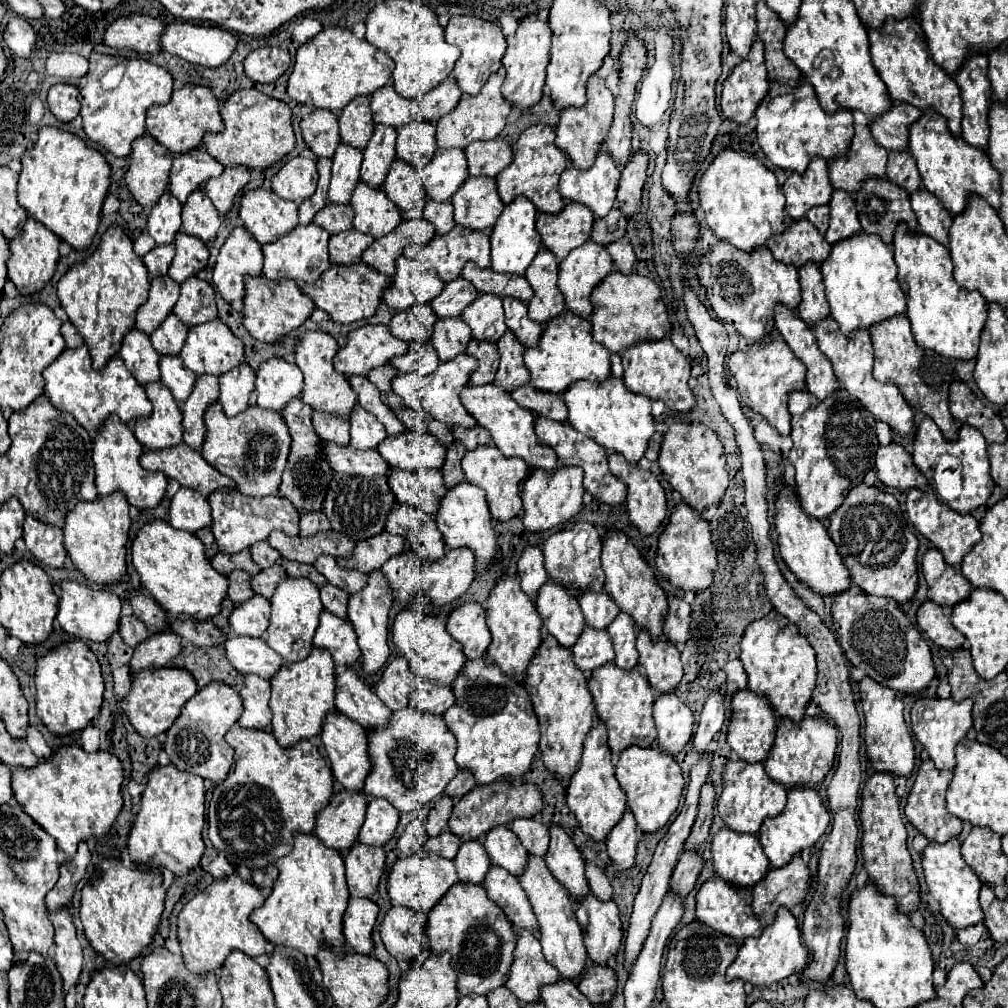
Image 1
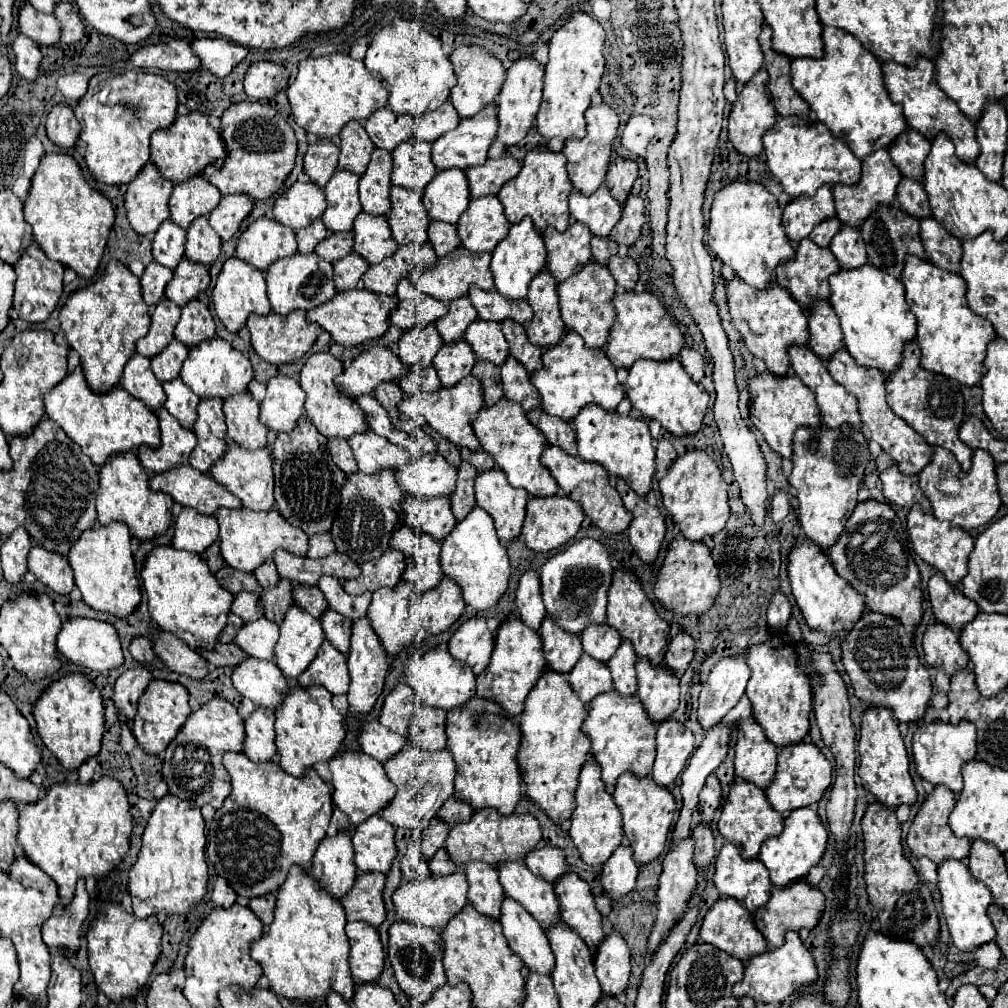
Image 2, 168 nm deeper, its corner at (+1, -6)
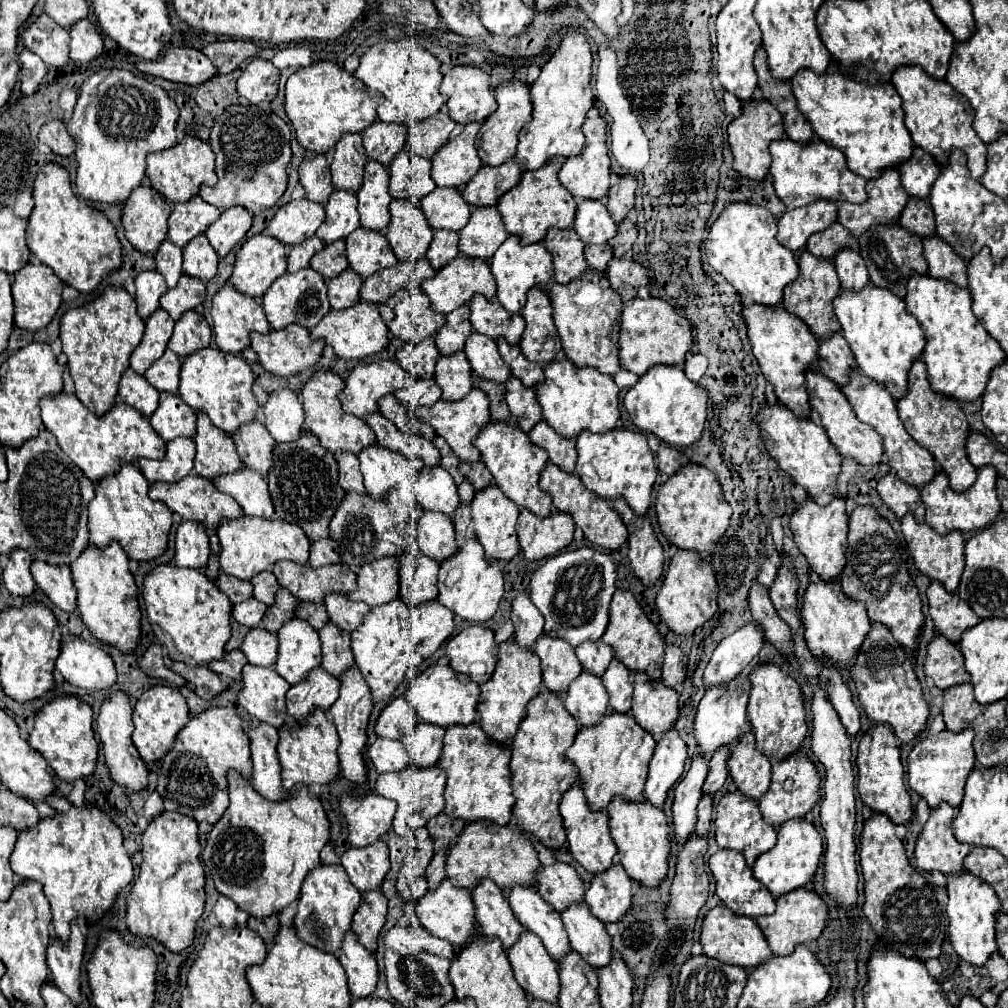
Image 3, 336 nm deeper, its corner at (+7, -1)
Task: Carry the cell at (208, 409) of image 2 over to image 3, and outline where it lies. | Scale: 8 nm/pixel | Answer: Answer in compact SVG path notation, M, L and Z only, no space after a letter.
M198 414L198 432L196 432L196 458L194 474L214 480L222 474L234 474L242 468L236 446L230 436L218 430L206 414Z

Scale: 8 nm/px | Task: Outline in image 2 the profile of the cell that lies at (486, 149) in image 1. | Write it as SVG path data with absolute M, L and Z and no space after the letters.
M510 155L486 159L486 163L482 163L480 167L468 167L466 177L470 185L470 197L482 197L490 193L496 195L508 179L516 177L520 167L520 161L516 161Z

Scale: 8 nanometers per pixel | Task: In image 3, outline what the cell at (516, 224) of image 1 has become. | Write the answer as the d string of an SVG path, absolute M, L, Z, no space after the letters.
M508 236L502 248L496 250L494 258L490 260L490 270L494 274L494 280L498 284L498 302L508 310L508 312L520 312L522 306L526 304L526 294L532 288L548 290L548 284L554 276L552 272L552 254L538 242L538 244L528 244L522 246L522 242L514 236Z

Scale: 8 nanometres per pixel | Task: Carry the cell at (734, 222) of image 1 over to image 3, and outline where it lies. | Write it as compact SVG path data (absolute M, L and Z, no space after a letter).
M748 202L726 206L722 216L712 224L706 240L706 258L744 300L766 306L778 306L784 288L794 282L800 272L794 252L776 242L774 216L766 208Z

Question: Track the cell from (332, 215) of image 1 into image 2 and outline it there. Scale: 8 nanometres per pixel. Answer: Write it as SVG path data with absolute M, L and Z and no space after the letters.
M350 231L332 233L328 239L322 239L316 245L316 253L332 263L332 261L336 261L336 259L340 259L352 251L352 237L354 235Z

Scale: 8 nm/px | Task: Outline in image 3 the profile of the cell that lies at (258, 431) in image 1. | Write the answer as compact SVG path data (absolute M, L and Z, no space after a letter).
M244 466L236 474L226 474L216 478L214 484L224 494L230 494L242 506L246 516L258 516L258 518L264 516L264 520L272 520L274 506L268 494L268 484L264 478L258 476L258 472L248 470Z

